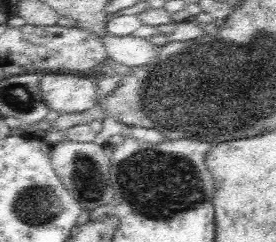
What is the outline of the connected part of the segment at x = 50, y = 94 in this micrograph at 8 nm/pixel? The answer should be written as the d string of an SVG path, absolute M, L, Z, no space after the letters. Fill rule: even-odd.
M44 74L39 82L39 92L49 110L61 114L92 110L96 101L97 76L72 74Z

